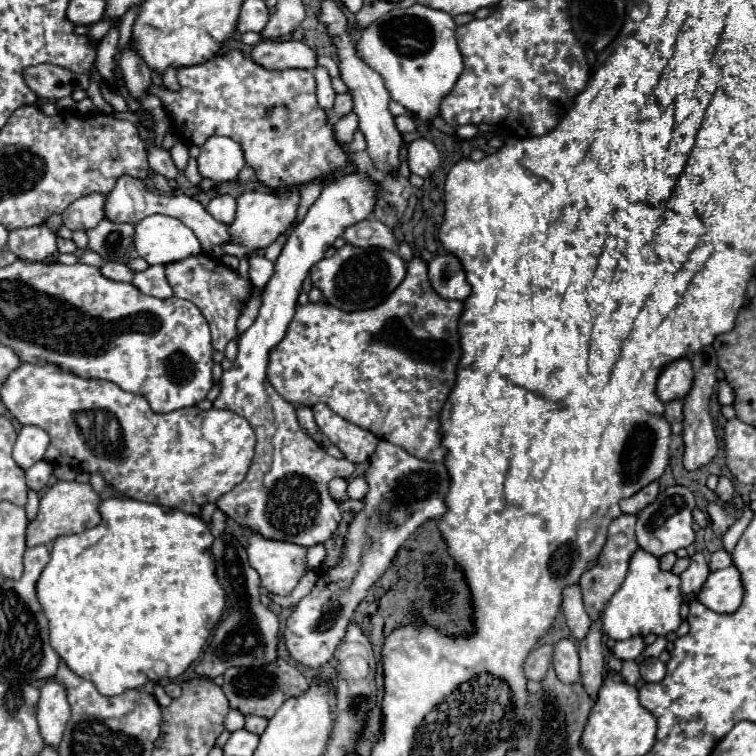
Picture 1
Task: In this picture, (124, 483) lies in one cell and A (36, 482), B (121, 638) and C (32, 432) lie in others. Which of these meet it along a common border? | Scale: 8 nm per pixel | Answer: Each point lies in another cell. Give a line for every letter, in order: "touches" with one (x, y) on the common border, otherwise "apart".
A: touches (48, 462)
B: touches (159, 503)
C: touches (44, 431)

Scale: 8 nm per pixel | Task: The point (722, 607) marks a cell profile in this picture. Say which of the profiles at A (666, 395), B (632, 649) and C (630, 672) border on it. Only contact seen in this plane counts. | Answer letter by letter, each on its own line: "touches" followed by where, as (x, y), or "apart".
A: apart
B: apart
C: apart

